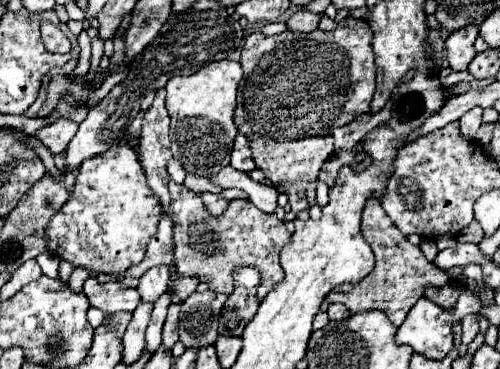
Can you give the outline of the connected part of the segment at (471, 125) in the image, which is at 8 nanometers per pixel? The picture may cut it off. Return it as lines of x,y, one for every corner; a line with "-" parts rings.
471,108
465,116
461,116
461,134
463,134
463,138
475,140
475,132
481,126
481,116
483,116
481,108

